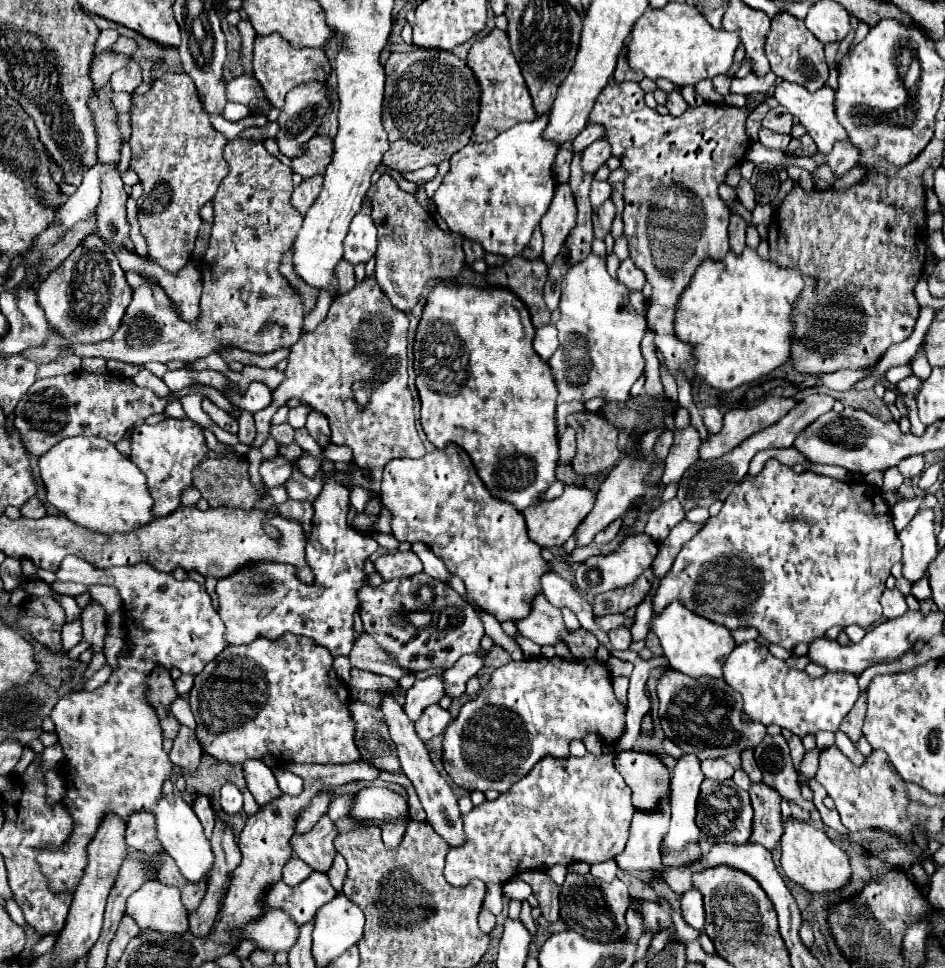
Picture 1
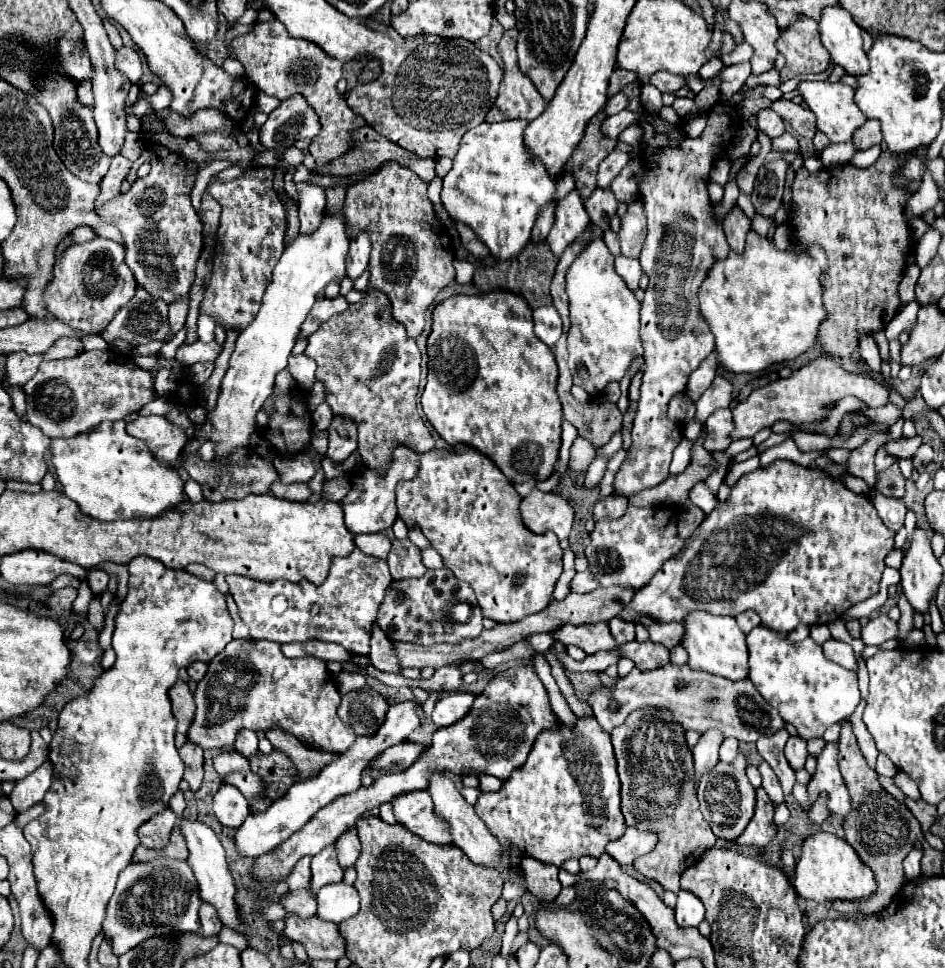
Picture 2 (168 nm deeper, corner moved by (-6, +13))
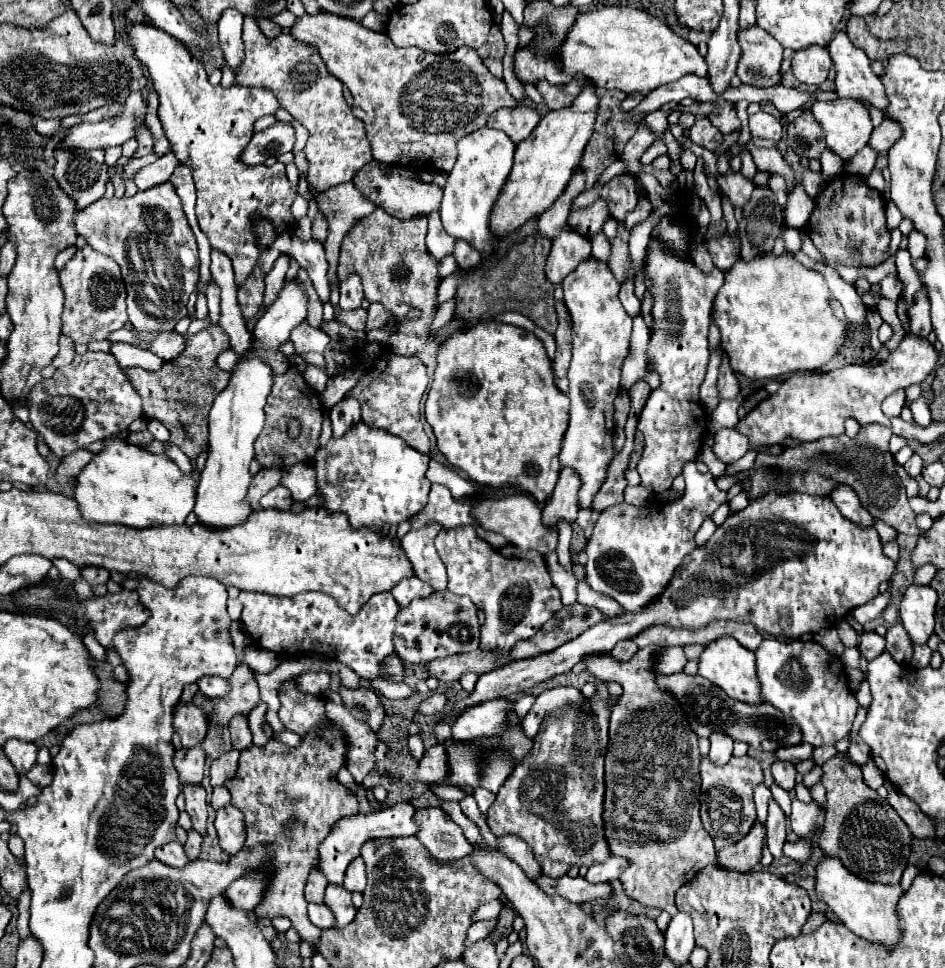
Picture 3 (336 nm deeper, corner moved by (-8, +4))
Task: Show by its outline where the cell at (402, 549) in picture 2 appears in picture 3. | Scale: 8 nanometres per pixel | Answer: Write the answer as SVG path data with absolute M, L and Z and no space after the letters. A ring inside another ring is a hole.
M416 576L400 580L400 584L396 584L392 590L392 596L398 602L398 606L408 606L414 598L426 598L430 594L434 594L434 588Z

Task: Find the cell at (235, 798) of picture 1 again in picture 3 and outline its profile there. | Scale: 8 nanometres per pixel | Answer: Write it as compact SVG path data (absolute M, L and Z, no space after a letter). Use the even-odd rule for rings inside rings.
M224 806L216 812L216 832L218 832L218 844L228 854L234 856L244 848L246 840L246 826L244 826L244 814L236 806Z

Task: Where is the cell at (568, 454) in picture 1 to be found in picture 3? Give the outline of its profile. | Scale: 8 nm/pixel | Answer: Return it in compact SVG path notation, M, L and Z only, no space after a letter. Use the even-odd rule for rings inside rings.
M562 468L556 490L550 502L546 502L546 506L542 508L546 526L558 526L560 520L568 522L570 526L574 524L578 516L578 504L576 504L578 488L580 488L578 474L572 468Z

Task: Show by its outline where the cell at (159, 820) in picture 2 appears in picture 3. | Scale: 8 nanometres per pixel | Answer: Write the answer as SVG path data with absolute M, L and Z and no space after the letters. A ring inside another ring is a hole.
M178 842L160 846L160 850L156 850L156 858L168 866L174 866L174 868L184 868L190 862L184 854L184 848Z

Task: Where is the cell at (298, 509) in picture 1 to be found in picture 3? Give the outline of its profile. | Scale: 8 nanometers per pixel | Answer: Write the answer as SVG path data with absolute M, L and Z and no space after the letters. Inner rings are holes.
M276 486L274 490L270 490L262 500L260 500L262 508L274 508L274 510L290 510L292 506L292 498L290 498L290 490L284 486Z

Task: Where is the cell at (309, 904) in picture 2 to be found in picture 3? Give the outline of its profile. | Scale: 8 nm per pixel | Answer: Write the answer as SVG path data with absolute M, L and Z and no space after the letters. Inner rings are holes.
M308 904L308 918L310 918L312 924L318 926L320 930L330 930L330 928L334 928L332 912L330 912L328 906L324 906L324 904Z

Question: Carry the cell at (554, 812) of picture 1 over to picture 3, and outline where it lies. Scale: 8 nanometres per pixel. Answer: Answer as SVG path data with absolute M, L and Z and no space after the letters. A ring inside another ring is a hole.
M604 682L596 684L596 692L584 706L574 706L564 712L548 714L534 736L534 746L528 758L520 760L506 782L500 786L494 804L488 810L488 826L494 836L516 834L532 850L542 868L542 874L560 878L570 866L592 866L610 858L608 844L604 840L602 804L604 804L604 754L608 746L608 688Z

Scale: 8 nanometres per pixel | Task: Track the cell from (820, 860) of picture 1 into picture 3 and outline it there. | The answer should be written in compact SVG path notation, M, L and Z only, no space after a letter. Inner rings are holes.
M822 858L822 862L816 868L816 892L822 902L826 902L832 912L844 922L848 930L852 930L856 936L884 946L884 950L892 952L900 944L902 928L898 924L896 904L904 890L896 886L884 886L876 882L866 882L852 872L848 872L838 858Z

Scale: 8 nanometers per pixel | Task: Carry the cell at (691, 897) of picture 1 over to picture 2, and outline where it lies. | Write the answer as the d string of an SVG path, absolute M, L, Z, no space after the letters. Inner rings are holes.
M680 889L674 911L676 911L676 923L680 927L698 927L700 921L704 921L706 913L702 901L698 901L698 897L694 897L692 893L686 893L686 889Z

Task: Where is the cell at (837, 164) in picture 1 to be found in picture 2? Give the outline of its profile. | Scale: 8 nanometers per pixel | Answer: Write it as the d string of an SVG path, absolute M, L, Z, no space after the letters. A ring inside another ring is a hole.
M866 121L852 137L852 143L858 151L862 149L870 149L874 145L882 143L882 131L880 131L880 123L878 121Z

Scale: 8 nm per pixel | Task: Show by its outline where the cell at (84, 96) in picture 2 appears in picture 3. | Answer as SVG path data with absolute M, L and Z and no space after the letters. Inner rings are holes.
M32 118L32 128L38 134L50 134L60 126L60 120L42 120L42 118Z

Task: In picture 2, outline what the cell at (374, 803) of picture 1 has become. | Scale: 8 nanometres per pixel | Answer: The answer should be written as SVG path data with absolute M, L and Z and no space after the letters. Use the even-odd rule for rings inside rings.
M426 791L402 793L402 797L396 797L390 803L394 807L396 821L412 833L420 835L426 841L452 843L448 825L434 815L434 803Z

